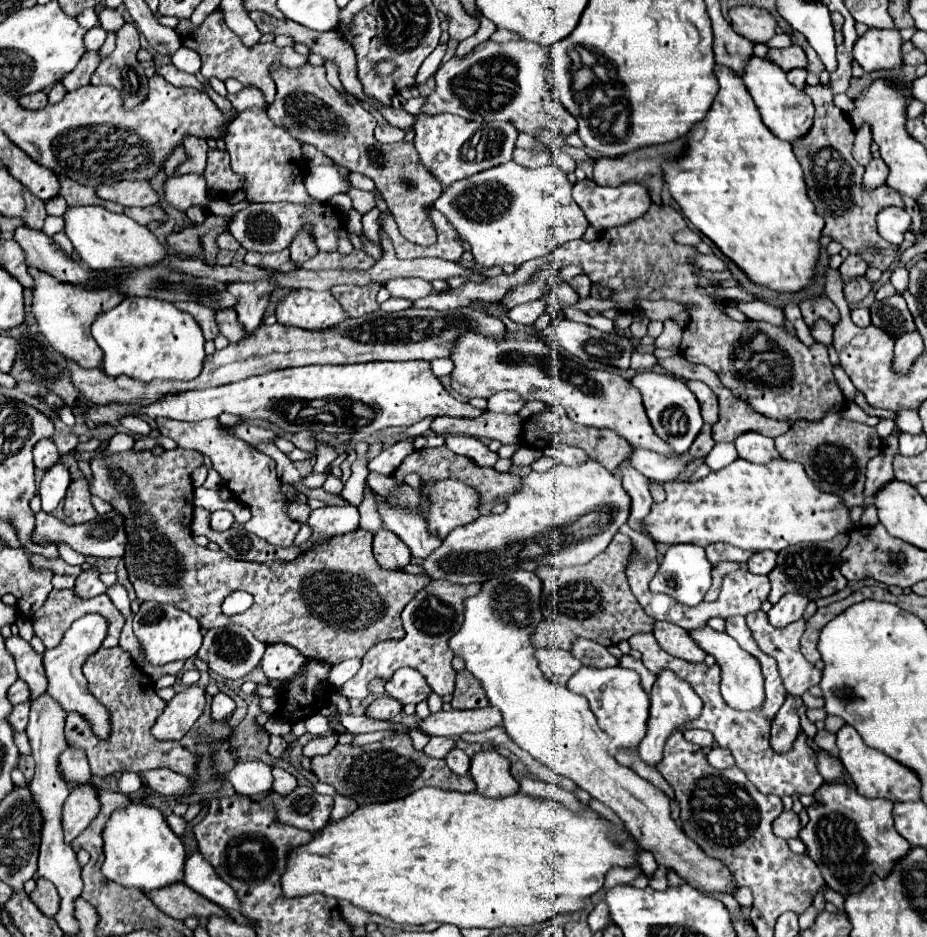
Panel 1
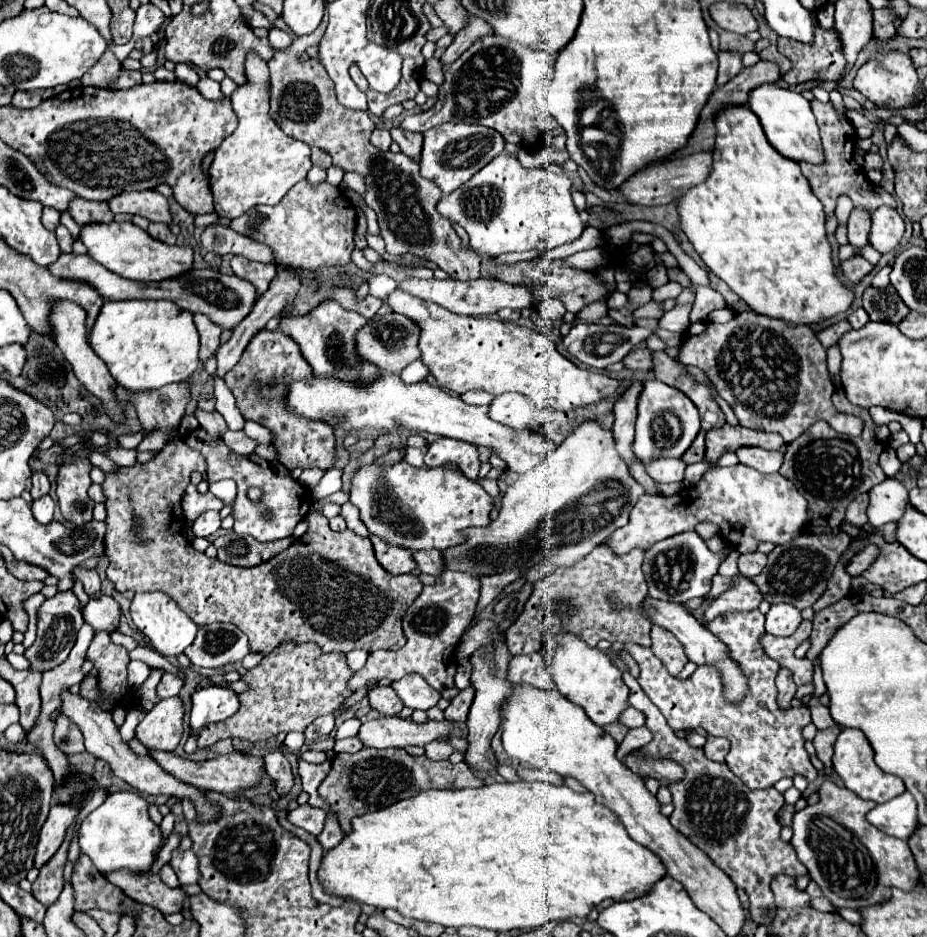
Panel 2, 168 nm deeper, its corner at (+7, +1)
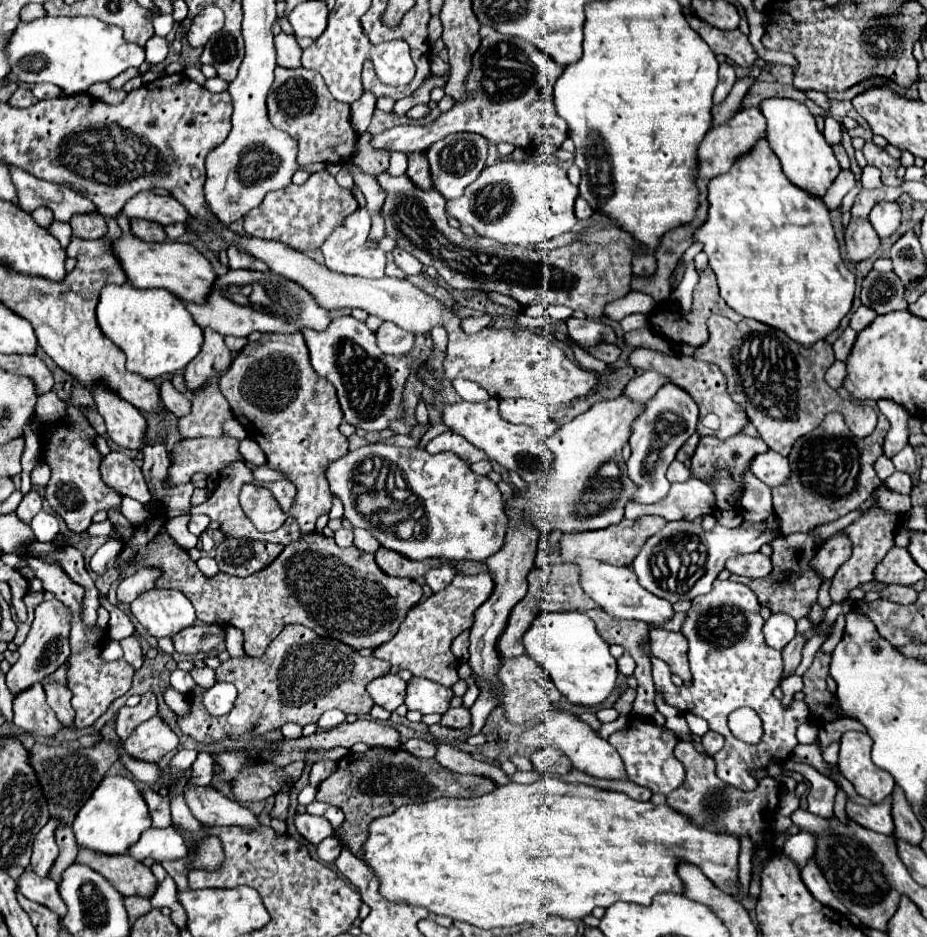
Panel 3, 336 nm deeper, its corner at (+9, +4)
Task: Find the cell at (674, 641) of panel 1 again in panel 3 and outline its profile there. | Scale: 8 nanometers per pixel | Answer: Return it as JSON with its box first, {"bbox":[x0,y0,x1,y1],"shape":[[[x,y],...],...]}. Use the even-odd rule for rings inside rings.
{"bbox":[650,628,690,682],"shape":[[[664,628],[650,630],[650,652],[664,660],[672,674],[678,674],[684,682],[690,680],[688,668],[688,640],[682,632],[670,632]]]}

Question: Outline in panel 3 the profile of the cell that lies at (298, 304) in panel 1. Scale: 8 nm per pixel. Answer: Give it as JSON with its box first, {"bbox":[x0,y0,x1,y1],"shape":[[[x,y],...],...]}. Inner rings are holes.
{"bbox":[302,316,410,430],"shape":[[[338,316],[334,318],[326,330],[316,332],[312,328],[302,328],[302,334],[306,338],[306,346],[310,350],[310,362],[318,376],[326,378],[334,384],[338,392],[338,400],[344,412],[344,420],[356,428],[362,430],[384,430],[388,428],[390,420],[402,420],[402,390],[404,382],[410,374],[410,358],[408,356],[386,356],[376,348],[374,332],[364,324],[354,320],[352,316]]]}

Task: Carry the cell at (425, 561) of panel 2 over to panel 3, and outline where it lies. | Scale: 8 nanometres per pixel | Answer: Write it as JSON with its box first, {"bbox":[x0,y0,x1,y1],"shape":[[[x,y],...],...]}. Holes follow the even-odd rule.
{"bbox":[424,558,456,592],"shape":[[[442,558],[440,566],[428,570],[424,578],[426,578],[426,584],[432,588],[432,592],[438,592],[438,590],[446,588],[446,584],[450,584],[450,580],[454,578],[454,574],[456,574],[456,570],[454,570],[452,562],[448,562],[448,560]]]}

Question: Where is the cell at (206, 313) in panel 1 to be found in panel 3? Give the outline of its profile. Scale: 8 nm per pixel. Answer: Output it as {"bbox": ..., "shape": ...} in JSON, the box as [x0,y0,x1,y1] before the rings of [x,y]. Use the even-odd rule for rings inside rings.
{"bbox":[186,328,232,390],"shape":[[[204,328],[204,344],[200,354],[186,366],[186,386],[188,390],[196,390],[202,386],[210,376],[228,370],[232,362],[232,352],[226,348],[222,334],[214,332],[212,328]]]}

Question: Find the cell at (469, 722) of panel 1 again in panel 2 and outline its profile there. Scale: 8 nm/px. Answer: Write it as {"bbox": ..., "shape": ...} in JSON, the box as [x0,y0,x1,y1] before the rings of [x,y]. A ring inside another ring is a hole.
{"bbox":[358,717,454,749],"shape":[[[382,717],[374,721],[362,723],[362,729],[358,731],[358,739],[364,747],[374,749],[390,749],[390,747],[408,747],[408,745],[420,745],[438,739],[440,735],[448,735],[454,723],[450,721],[428,721],[424,725],[418,725],[410,719],[400,717]]]}

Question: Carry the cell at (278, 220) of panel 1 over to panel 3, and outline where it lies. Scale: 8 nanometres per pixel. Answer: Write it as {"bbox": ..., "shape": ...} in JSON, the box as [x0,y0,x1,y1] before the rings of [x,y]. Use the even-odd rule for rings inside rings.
{"bbox":[244,170,358,252],"shape":[[[322,170],[322,172],[310,174],[310,178],[300,186],[290,184],[278,192],[266,194],[264,202],[244,216],[244,230],[246,234],[256,236],[256,238],[280,240],[300,252],[320,250],[326,238],[336,228],[340,228],[344,220],[356,210],[358,210],[358,202],[354,200],[352,192],[338,186],[334,176]]]}

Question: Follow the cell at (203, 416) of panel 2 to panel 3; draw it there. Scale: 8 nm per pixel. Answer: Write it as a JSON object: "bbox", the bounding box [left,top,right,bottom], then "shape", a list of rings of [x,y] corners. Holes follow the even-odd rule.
{"bbox":[160,382,192,416],"shape":[[[164,382],[162,388],[160,388],[160,396],[162,396],[162,402],[176,414],[176,416],[188,416],[192,412],[192,406],[190,406],[190,398],[176,392],[172,382]]]}

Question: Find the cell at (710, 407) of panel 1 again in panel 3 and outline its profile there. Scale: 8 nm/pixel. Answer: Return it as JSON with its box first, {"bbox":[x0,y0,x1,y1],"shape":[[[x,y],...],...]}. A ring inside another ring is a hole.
{"bbox":[628,348,748,438],"shape":[[[634,348],[634,352],[630,354],[628,360],[630,360],[630,364],[634,368],[656,370],[656,372],[664,374],[666,378],[670,378],[672,384],[676,384],[682,390],[690,392],[690,396],[694,398],[694,402],[700,408],[700,422],[698,422],[698,430],[696,430],[700,436],[712,434],[712,436],[718,436],[718,438],[730,438],[730,436],[738,434],[740,428],[748,422],[742,408],[738,408],[738,404],[734,404],[734,400],[730,400],[730,396],[726,392],[726,380],[724,380],[722,372],[714,364],[696,362],[690,356],[664,354],[664,352],[652,350],[652,348]]]}

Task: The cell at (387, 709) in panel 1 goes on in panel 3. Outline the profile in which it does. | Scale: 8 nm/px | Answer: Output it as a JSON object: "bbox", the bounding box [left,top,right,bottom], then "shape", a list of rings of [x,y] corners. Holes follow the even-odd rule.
{"bbox":[368,674,406,712],"shape":[[[386,674],[382,678],[376,678],[368,684],[368,694],[374,700],[374,704],[382,706],[388,712],[394,712],[400,704],[404,704],[406,694],[406,682],[398,678],[396,674]]]}

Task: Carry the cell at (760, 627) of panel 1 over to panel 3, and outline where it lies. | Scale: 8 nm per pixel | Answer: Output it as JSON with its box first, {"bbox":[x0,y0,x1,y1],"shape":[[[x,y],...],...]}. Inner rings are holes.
{"bbox":[780,676,802,706],"shape":[[[790,676],[790,678],[784,678],[782,682],[780,682],[780,688],[782,688],[782,692],[784,692],[784,697],[781,700],[784,706],[790,706],[794,699],[794,694],[796,692],[800,692],[802,690],[802,678],[800,676]]]}

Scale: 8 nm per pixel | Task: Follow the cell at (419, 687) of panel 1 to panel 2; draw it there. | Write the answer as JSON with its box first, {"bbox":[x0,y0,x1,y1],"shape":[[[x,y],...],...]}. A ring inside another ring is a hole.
{"bbox":[392,673,442,711],"shape":[[[412,673],[406,675],[398,681],[392,683],[396,695],[404,701],[406,707],[410,709],[420,709],[420,711],[428,711],[430,707],[436,707],[436,703],[442,699],[440,691],[436,691],[434,687],[430,687],[420,675]]]}

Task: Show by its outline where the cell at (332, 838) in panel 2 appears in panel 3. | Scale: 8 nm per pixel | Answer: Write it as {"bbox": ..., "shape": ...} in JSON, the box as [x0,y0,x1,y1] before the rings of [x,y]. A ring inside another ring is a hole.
{"bbox":[318,836,342,862],"shape":[[[328,836],[326,840],[322,840],[318,844],[318,856],[324,862],[334,862],[336,856],[338,856],[338,852],[340,852],[340,848],[342,848],[340,846],[340,840],[336,836]]]}

